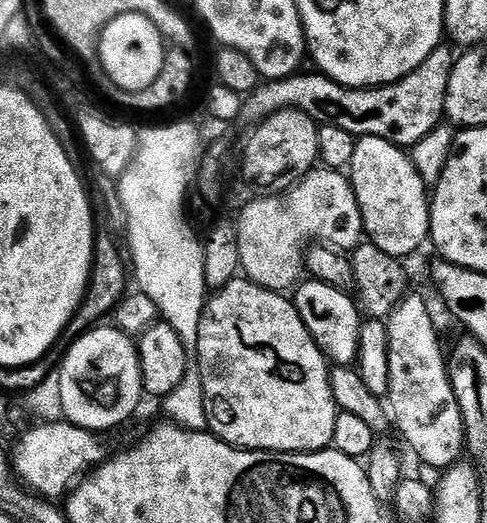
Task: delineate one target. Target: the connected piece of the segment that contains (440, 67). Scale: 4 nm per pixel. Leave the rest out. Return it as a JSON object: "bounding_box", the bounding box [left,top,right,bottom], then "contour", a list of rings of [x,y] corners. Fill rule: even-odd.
{"bounding_box":[251,47,455,149],"contour":[[[438,47],[407,77],[381,87],[344,87],[320,73],[296,74],[295,87],[305,87],[299,91],[265,91],[258,86],[251,95],[254,120],[260,121],[277,111],[296,109],[307,113],[319,125],[347,129],[347,133],[358,137],[383,137],[383,141],[391,141],[396,147],[412,149],[442,126],[447,81],[451,81],[455,62],[455,55],[447,47]]]}

